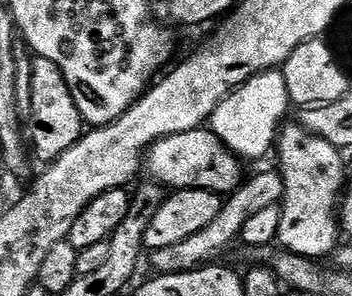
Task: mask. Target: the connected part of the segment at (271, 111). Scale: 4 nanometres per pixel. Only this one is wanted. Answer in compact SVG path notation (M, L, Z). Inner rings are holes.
M283 71L260 72L241 88L236 88L214 110L210 121L211 131L241 161L260 160L273 151L278 133L285 123L290 101Z

